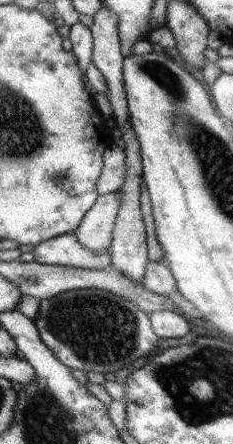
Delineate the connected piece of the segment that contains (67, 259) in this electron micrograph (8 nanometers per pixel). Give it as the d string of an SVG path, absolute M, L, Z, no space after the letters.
M74 233L58 235L37 243L33 250L34 263L74 267L82 269L110 268L109 250L106 253L91 253L78 243Z

